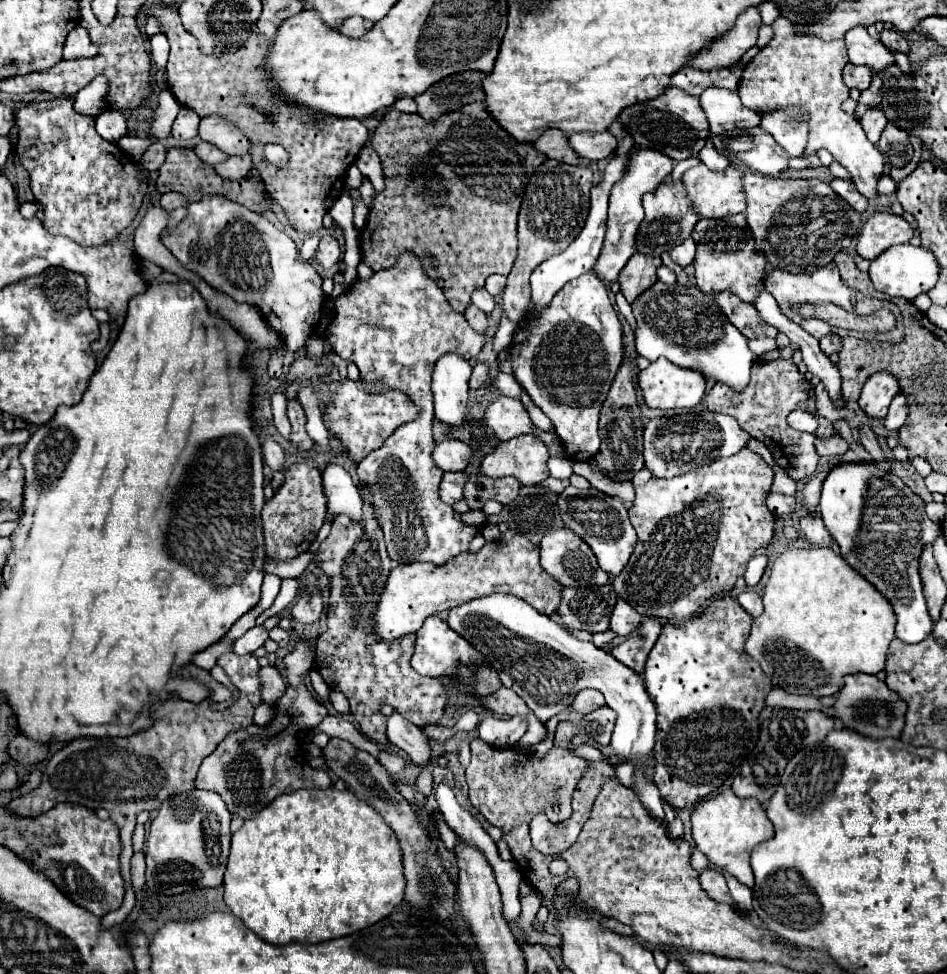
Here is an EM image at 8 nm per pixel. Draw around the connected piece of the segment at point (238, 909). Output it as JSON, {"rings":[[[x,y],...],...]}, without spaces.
{"rings":[[[329,787],[325,791],[293,791],[277,797],[273,803],[269,803],[261,813],[257,813],[253,819],[247,819],[239,831],[233,833],[231,839],[231,853],[227,861],[227,871],[225,871],[225,903],[231,909],[235,917],[239,917],[251,931],[255,931],[261,939],[273,943],[273,945],[285,945],[291,941],[299,943],[321,943],[337,937],[351,935],[355,931],[361,931],[377,921],[381,921],[385,915],[393,913],[395,907],[403,901],[405,897],[405,877],[403,877],[403,853],[399,847],[399,841],[393,833],[393,829],[379,817],[377,811],[371,809],[365,801],[353,797],[350,790],[339,790]]]}

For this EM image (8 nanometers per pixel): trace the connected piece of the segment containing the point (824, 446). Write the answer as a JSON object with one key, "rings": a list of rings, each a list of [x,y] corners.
{"rings":[[[838,435],[822,440],[817,439],[815,445],[820,456],[842,456],[849,450],[848,443]]]}

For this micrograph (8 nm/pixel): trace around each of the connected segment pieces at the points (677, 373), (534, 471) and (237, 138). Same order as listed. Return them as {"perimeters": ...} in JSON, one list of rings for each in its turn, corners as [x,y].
{"perimeters":[[[[661,357],[639,371],[639,389],[651,409],[695,407],[705,397],[705,377]]],[[[523,435],[503,441],[495,453],[481,461],[487,477],[517,477],[523,485],[537,485],[549,477],[547,447],[535,435]]],[[[209,115],[201,119],[199,137],[215,147],[221,147],[221,151],[227,155],[249,153],[249,139],[241,129],[237,129],[237,125],[233,125],[233,121],[221,115]]]]}

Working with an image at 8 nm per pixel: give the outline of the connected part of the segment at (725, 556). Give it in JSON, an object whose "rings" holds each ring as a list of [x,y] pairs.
{"rings":[[[745,447],[727,459],[701,465],[673,479],[651,477],[645,485],[635,487],[637,497],[629,509],[629,517],[639,535],[639,541],[621,575],[613,579],[613,587],[619,597],[641,615],[681,621],[689,619],[713,595],[731,591],[735,581],[745,575],[749,557],[753,557],[757,549],[767,547],[773,539],[775,517],[765,505],[765,497],[769,495],[771,485],[771,465],[767,465],[761,455]]]}

